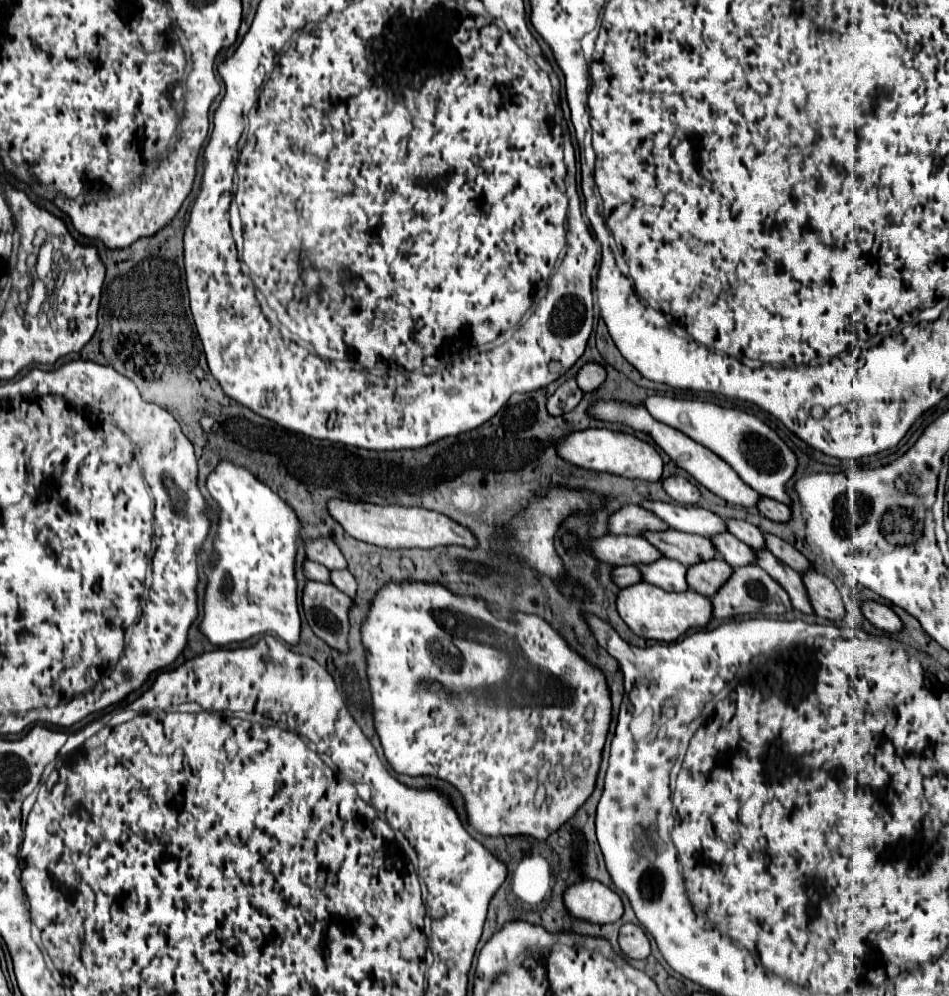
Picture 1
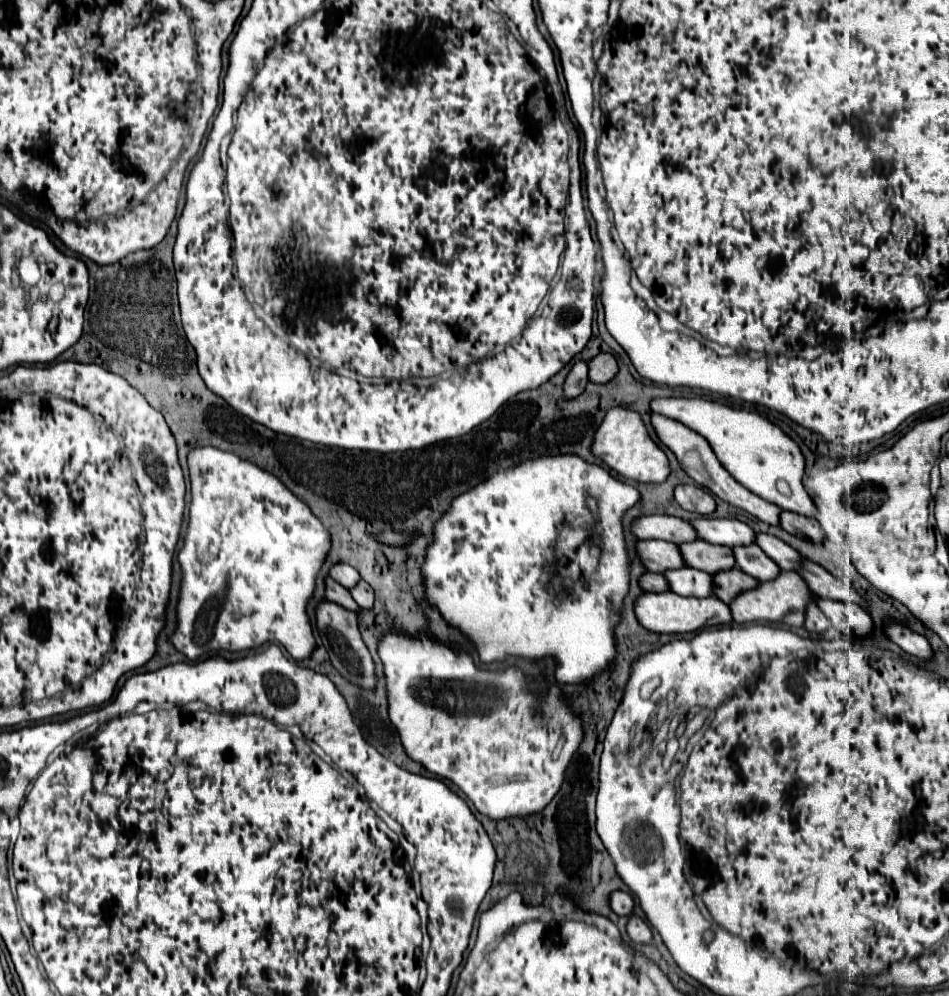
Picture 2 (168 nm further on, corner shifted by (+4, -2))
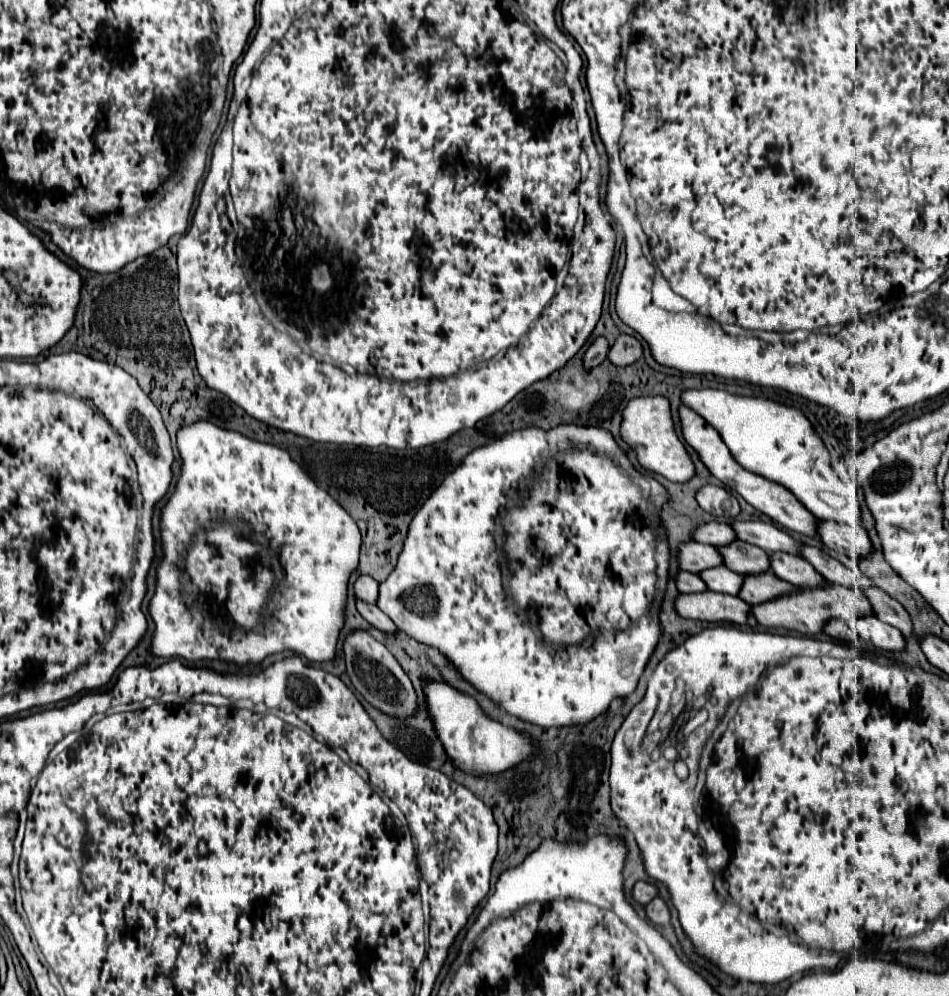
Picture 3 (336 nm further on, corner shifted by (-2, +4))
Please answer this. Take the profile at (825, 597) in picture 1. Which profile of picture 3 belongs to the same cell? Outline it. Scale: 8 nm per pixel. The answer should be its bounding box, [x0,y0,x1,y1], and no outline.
[854,615,904,651]

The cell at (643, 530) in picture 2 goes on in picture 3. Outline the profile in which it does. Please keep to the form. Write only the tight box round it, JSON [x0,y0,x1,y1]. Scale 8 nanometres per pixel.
[692,521,734,547]

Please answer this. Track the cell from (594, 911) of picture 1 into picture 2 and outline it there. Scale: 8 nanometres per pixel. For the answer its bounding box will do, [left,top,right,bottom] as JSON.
[610,891,634,915]

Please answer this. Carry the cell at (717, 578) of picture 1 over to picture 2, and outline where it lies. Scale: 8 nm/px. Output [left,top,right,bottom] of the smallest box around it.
[714,569,758,603]

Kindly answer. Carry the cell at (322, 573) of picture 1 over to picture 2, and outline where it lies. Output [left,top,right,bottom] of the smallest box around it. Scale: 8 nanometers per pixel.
[326,579,362,613]

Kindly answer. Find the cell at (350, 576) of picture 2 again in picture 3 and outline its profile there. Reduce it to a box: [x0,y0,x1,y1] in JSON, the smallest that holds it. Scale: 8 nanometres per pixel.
[354,575,378,603]

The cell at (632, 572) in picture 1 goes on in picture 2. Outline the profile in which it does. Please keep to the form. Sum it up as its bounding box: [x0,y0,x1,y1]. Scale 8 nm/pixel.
[640,573,668,593]

